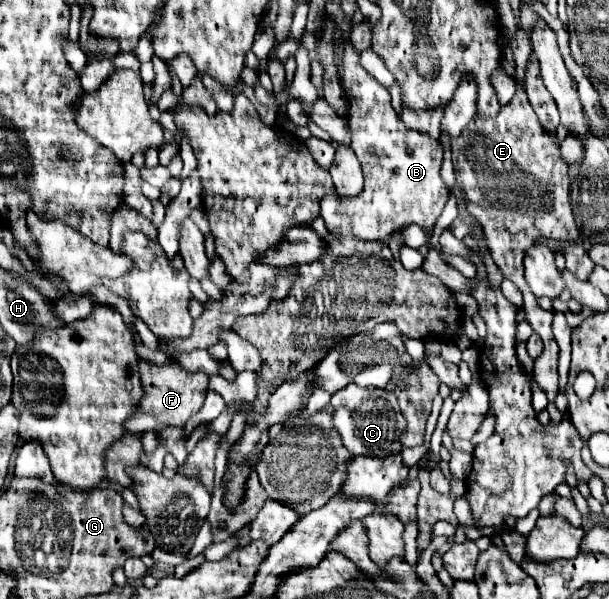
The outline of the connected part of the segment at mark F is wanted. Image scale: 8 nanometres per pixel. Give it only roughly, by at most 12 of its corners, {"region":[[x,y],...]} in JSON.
{"region":[[139,362],[139,412],[185,426],[209,376],[179,362]]}

